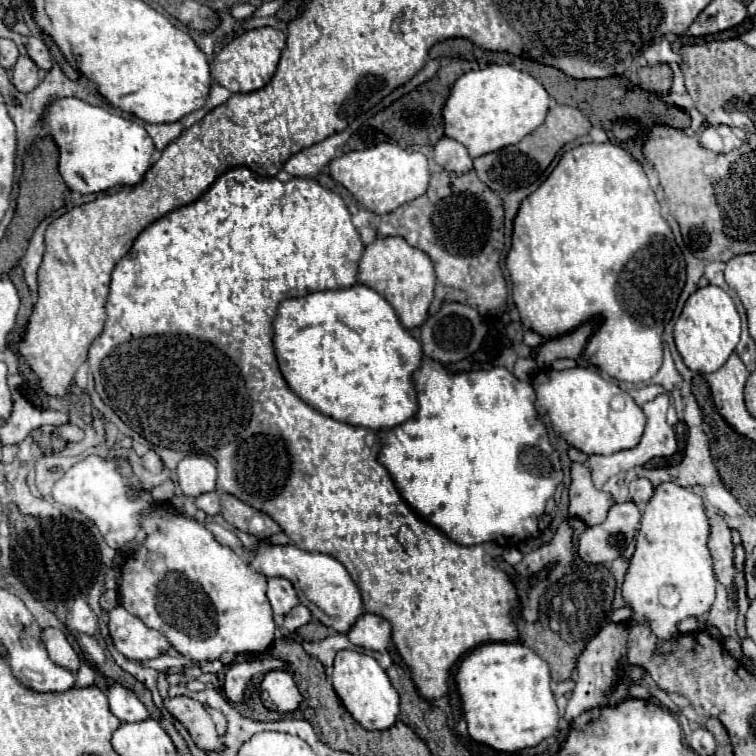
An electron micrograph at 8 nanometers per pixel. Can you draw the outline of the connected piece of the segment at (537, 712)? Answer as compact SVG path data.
M488 642L474 648L460 662L454 680L464 718L468 722L468 734L478 744L486 744L498 752L518 752L540 744L544 738L554 736L564 728L554 694L550 690L548 664L520 642Z

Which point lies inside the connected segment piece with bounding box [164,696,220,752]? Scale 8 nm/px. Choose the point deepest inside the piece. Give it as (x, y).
(191, 713)

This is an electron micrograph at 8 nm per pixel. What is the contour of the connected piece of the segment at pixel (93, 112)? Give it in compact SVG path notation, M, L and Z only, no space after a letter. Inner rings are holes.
M62 98L48 106L46 124L60 148L60 174L70 190L80 194L106 192L116 186L136 186L152 166L154 142L134 120L110 114L78 98Z

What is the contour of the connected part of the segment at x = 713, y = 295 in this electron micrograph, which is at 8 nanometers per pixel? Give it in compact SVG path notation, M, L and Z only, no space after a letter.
M708 282L708 286L698 288L686 300L682 314L674 324L673 336L684 364L692 372L716 372L730 354L736 354L736 344L742 338L744 322L734 298L739 300L739 297L731 297L727 290Z

